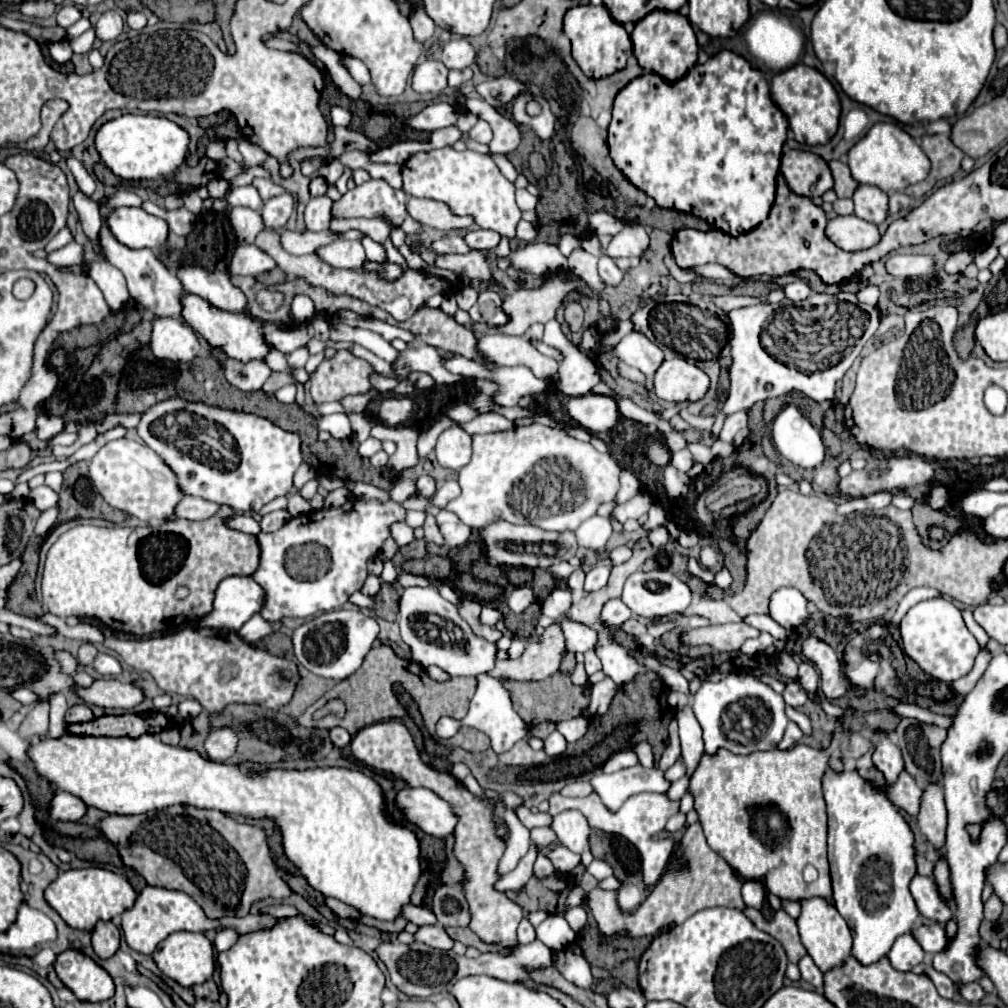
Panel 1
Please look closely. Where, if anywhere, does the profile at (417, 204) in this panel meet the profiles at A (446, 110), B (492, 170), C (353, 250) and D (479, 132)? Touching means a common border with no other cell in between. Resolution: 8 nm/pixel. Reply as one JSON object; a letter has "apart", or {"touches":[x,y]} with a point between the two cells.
{"A":"apart","B":{"touches":[445,205]},"C":"apart","D":"apart"}

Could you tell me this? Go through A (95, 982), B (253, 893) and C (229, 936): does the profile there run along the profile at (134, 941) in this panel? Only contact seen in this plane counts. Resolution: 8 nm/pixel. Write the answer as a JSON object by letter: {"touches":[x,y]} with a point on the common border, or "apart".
{"A":"apart","B":{"touches":[196,902]},"C":{"touches":[231,929]}}

